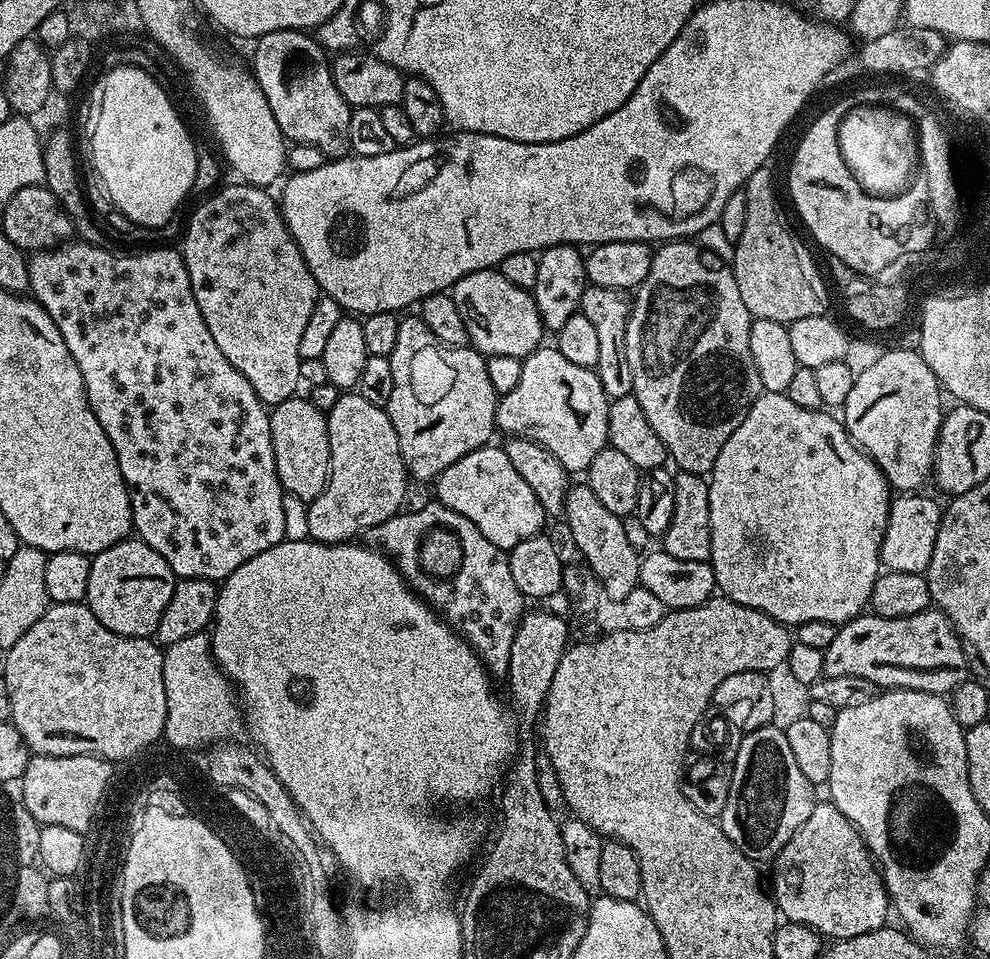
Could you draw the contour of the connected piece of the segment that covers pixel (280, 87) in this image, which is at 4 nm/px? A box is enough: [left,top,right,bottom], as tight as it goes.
[250,28,353,158]

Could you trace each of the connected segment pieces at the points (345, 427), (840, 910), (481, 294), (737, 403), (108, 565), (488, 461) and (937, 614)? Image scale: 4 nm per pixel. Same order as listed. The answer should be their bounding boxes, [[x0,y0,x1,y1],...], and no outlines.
[[304,390,410,544],[770,802,890,942],[450,268,546,359],[624,238,762,476],[88,538,178,637],[434,446,546,550],[824,607,969,694]]

